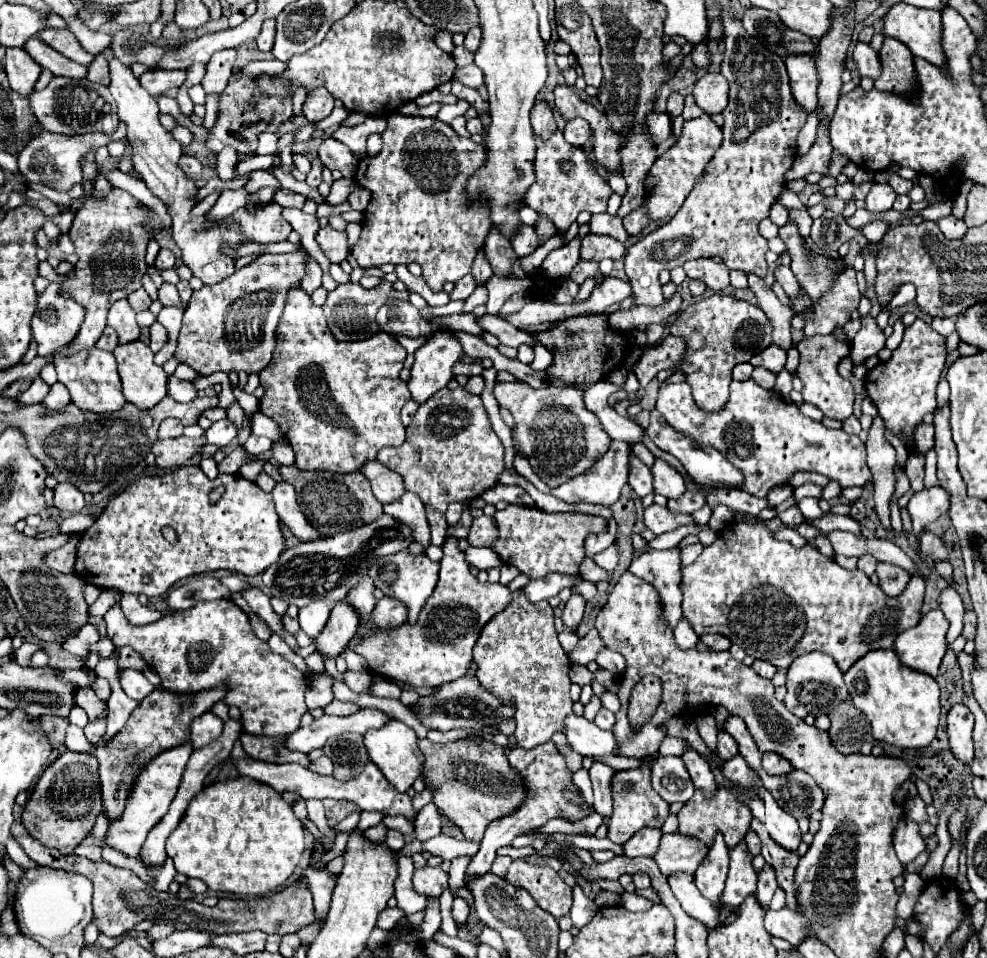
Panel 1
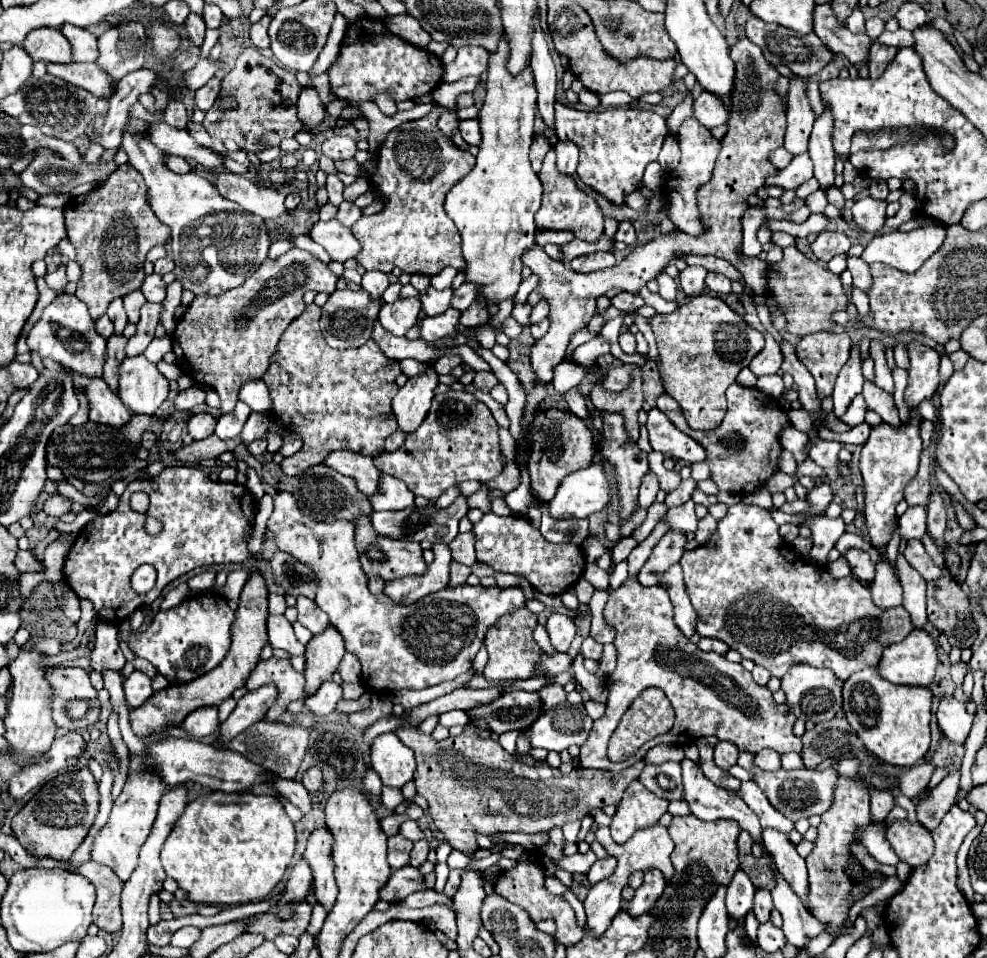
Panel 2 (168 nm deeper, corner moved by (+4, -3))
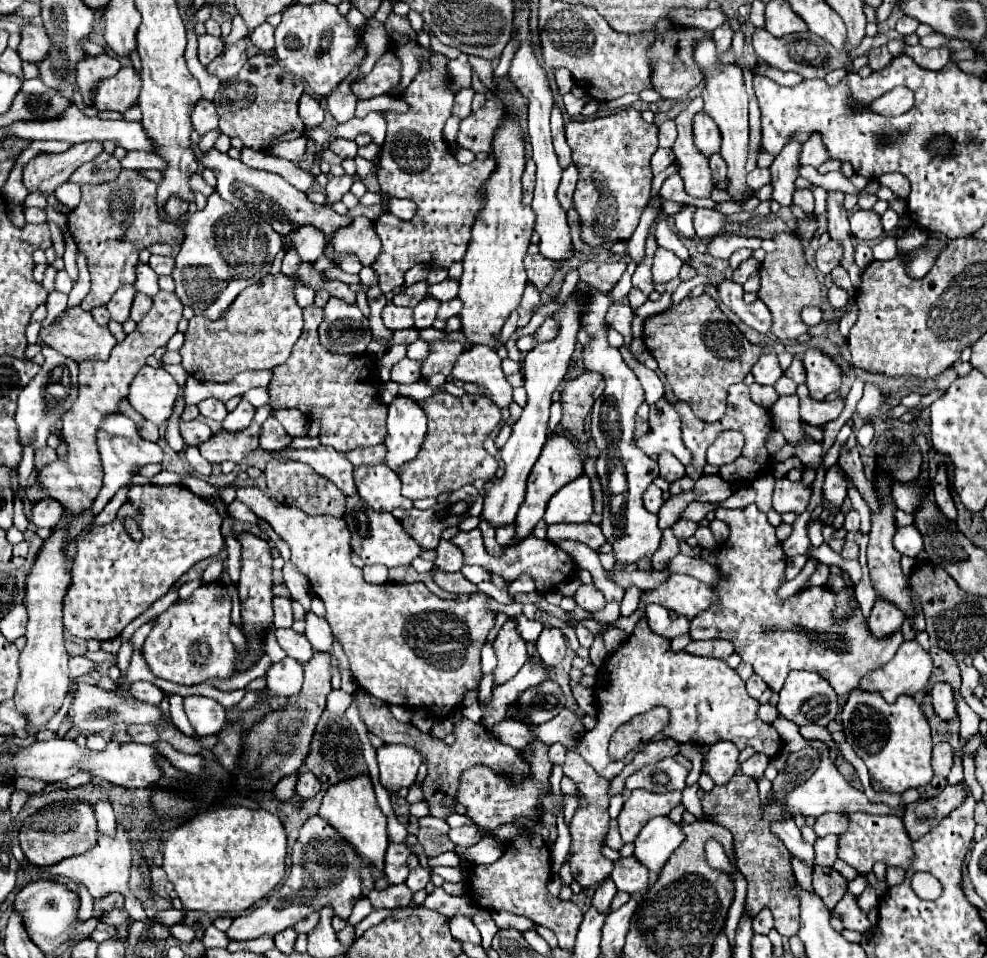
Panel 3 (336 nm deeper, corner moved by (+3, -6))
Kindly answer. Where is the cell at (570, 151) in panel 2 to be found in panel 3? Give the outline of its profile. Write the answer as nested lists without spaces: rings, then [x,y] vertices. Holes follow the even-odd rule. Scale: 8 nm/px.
[[[569,164],[569,168],[563,170],[563,176],[561,176],[561,182],[559,182],[559,188],[557,188],[557,200],[561,202],[563,210],[569,210],[571,208],[571,202],[573,202],[573,190],[575,190],[575,184],[577,184],[577,166],[575,164]]]

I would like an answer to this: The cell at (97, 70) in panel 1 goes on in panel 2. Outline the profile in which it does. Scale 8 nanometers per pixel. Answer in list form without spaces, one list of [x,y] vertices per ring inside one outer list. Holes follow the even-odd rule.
[[[122,21],[116,27],[110,27],[98,37],[98,65],[110,77],[124,77],[126,73],[138,71],[144,65],[146,57],[146,29],[138,21]]]

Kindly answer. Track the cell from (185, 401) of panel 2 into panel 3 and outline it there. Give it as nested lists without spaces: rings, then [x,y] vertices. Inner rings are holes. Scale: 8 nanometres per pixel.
[[[205,398],[197,404],[199,412],[205,416],[205,418],[213,418],[217,422],[223,422],[223,418],[227,416],[227,410],[225,410],[225,404],[217,398]]]

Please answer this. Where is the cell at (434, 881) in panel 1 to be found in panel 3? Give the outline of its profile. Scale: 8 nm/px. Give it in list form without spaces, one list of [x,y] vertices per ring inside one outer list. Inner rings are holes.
[[[389,884],[385,890],[373,890],[367,894],[373,908],[395,908],[405,906],[413,900],[413,892],[409,892],[407,884]]]

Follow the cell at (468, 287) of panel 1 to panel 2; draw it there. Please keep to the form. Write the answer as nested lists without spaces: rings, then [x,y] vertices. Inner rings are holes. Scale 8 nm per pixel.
[[[432,285],[420,293],[420,301],[422,301],[422,311],[426,317],[436,317],[442,315],[448,307],[450,307],[450,299],[452,299],[452,289],[444,289],[438,291]]]

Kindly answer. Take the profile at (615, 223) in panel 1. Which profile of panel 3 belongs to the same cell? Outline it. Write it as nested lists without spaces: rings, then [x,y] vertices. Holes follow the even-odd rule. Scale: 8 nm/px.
[[[535,254],[535,256],[527,256],[525,258],[525,270],[527,270],[527,278],[539,288],[545,290],[545,286],[551,282],[553,274],[561,268],[561,264],[553,264],[553,260],[545,260],[545,256]]]

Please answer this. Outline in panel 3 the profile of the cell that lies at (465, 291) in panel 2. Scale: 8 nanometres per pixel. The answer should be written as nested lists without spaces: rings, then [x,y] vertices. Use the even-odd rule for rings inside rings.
[[[453,298],[453,300],[449,300],[449,302],[443,302],[441,308],[439,308],[439,312],[437,312],[437,318],[447,320],[447,318],[451,318],[451,316],[457,316],[457,314],[461,312],[461,308],[463,308],[463,304],[461,304],[459,298]]]

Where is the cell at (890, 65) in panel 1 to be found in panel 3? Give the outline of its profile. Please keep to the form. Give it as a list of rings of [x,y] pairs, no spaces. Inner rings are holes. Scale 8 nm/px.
[[[881,46],[881,48],[873,48],[873,50],[869,50],[869,66],[873,68],[873,70],[881,70],[881,68],[885,68],[889,62],[891,62],[891,52],[887,50],[887,46]]]

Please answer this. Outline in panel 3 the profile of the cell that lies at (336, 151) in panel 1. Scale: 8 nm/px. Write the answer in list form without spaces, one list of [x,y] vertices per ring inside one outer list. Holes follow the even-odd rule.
[[[335,138],[329,142],[329,148],[339,156],[339,158],[355,158],[357,156],[357,144],[353,140],[345,138]]]

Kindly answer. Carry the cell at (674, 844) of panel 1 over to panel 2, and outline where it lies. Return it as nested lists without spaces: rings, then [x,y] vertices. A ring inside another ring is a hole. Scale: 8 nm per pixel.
[[[660,871],[646,873],[644,883],[636,889],[636,901],[630,901],[624,911],[630,917],[644,915],[656,903],[656,897],[660,897],[662,891],[664,891],[664,875]]]

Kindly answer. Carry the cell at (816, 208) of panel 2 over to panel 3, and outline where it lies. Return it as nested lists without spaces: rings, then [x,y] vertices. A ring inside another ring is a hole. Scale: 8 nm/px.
[[[795,190],[793,204],[799,206],[805,214],[811,214],[813,212],[813,194],[811,194],[811,190]]]

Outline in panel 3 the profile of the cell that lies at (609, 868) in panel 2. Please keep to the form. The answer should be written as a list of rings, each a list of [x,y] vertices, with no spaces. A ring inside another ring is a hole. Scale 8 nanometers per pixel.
[[[609,878],[609,880],[603,880],[603,882],[597,886],[591,904],[593,904],[595,908],[599,908],[599,910],[607,910],[607,908],[611,906],[611,900],[613,900],[615,892],[617,892],[617,888],[615,888],[613,880],[611,880],[611,878]]]

